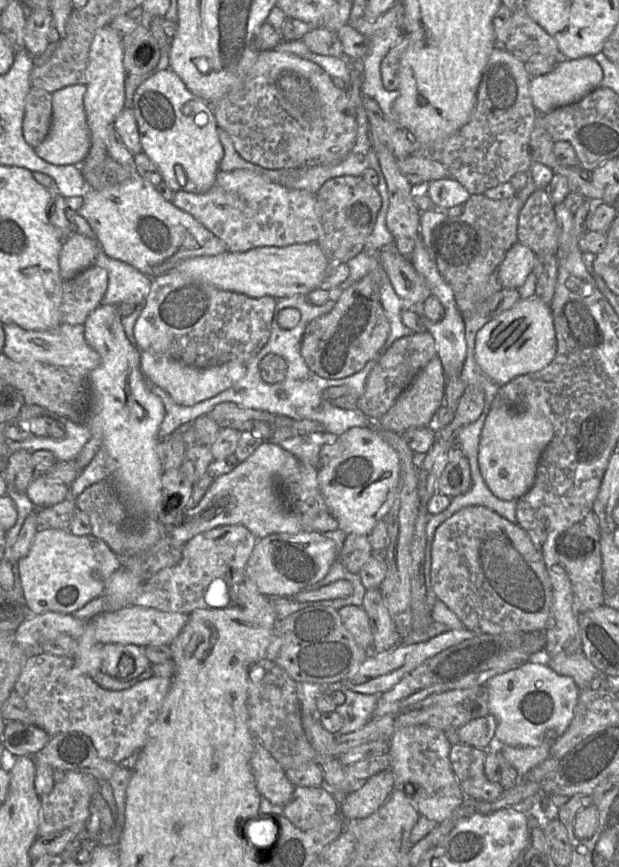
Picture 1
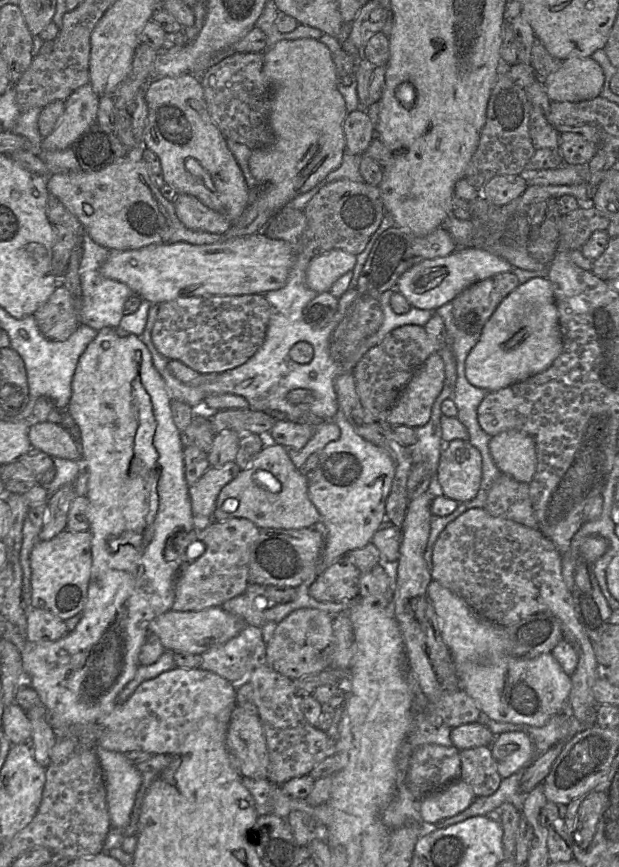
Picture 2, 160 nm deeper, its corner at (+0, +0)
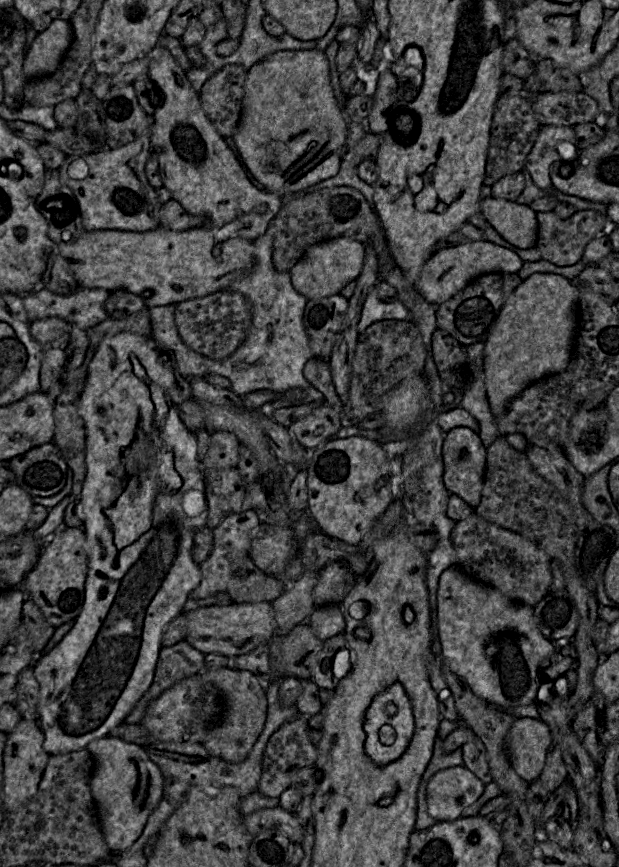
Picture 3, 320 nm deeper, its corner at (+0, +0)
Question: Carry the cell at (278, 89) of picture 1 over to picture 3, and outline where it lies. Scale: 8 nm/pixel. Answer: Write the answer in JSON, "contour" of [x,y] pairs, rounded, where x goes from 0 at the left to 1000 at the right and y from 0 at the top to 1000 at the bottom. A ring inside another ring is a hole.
{"contour":[[[386,74],[363,75],[321,107],[330,130],[360,159],[375,158],[384,146],[399,83]]]}

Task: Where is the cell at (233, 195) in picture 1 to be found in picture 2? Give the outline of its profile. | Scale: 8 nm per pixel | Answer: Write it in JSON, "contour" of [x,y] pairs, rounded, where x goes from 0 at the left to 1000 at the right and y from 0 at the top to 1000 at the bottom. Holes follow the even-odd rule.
{"contour":[[[288,223],[279,236],[288,253],[302,263],[360,270],[376,260],[362,248],[336,240],[310,225]]]}

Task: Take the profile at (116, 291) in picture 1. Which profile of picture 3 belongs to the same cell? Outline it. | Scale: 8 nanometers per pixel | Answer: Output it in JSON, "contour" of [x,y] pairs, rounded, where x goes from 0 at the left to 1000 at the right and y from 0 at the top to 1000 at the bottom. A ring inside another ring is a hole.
{"contour":[[[65,330],[39,340],[37,349],[48,371],[94,366],[139,382],[174,367],[170,347],[176,340],[178,337],[168,332],[128,330],[120,338],[105,341]]]}

